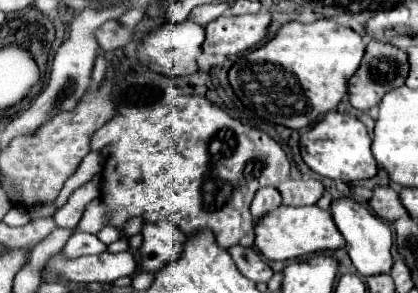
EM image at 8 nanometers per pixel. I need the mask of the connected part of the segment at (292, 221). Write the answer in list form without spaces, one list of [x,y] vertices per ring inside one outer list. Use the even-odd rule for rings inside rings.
[[[280,204],[276,210],[266,212],[258,222],[254,222],[254,248],[262,252],[268,260],[288,260],[304,254],[316,254],[322,250],[336,250],[344,246],[342,234],[338,232],[332,214],[314,206],[284,206]]]

